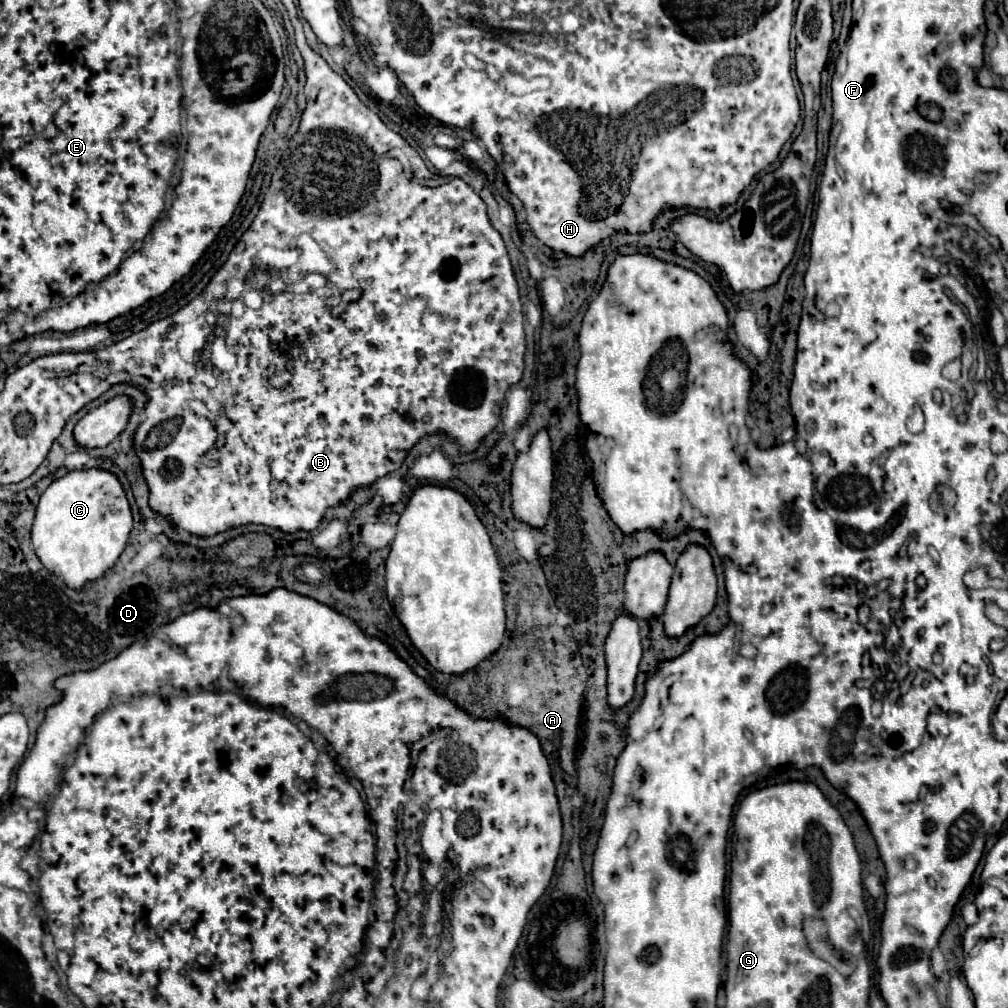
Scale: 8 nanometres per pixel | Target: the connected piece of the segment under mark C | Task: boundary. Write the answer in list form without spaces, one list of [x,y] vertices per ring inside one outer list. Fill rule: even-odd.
[[[102,468],[74,470],[54,480],[40,496],[32,528],[32,548],[50,572],[62,576],[70,588],[80,590],[86,582],[100,578],[114,566],[132,526],[130,502],[114,472]]]

